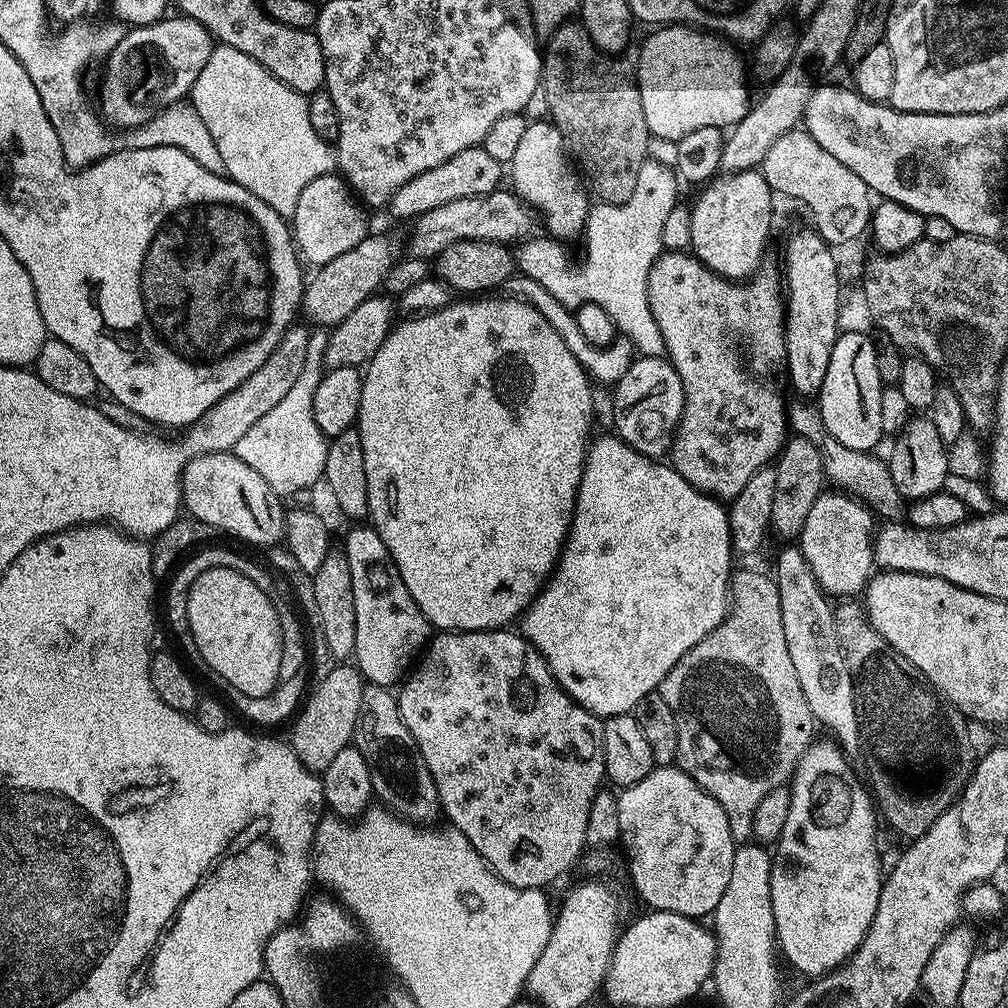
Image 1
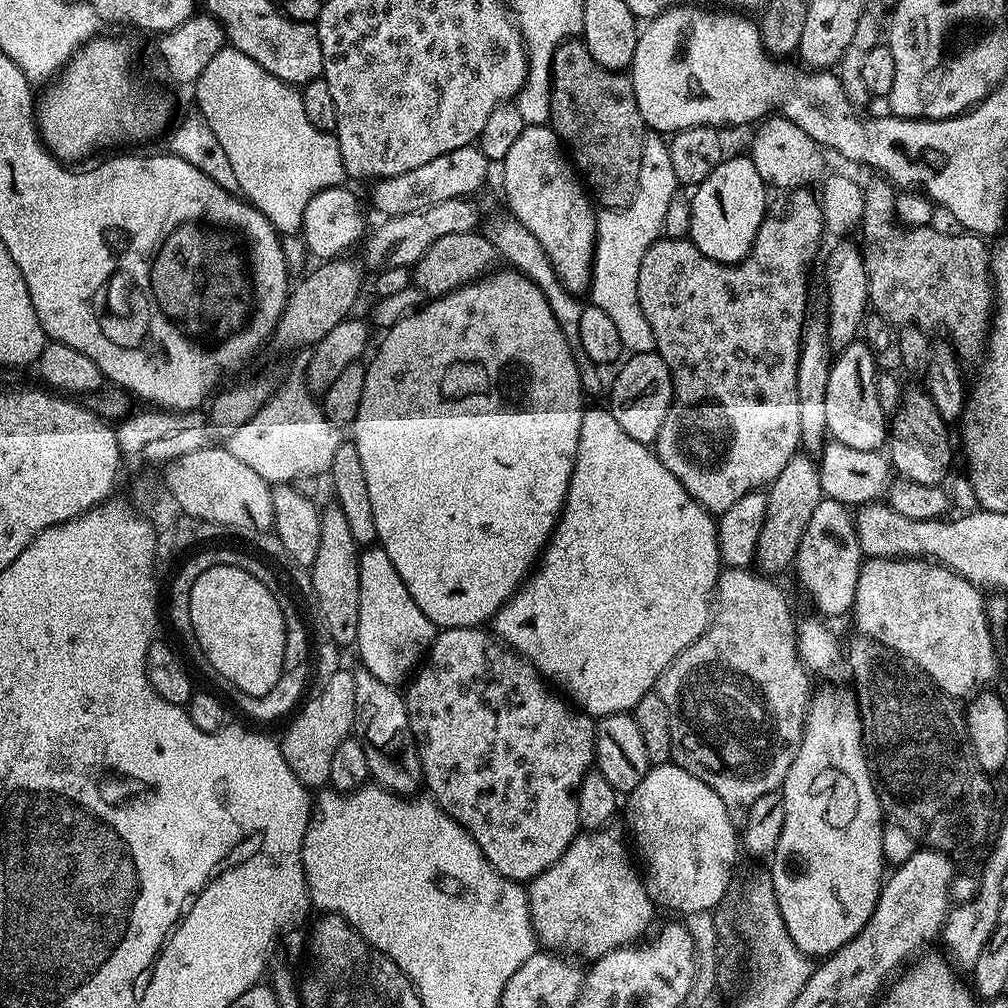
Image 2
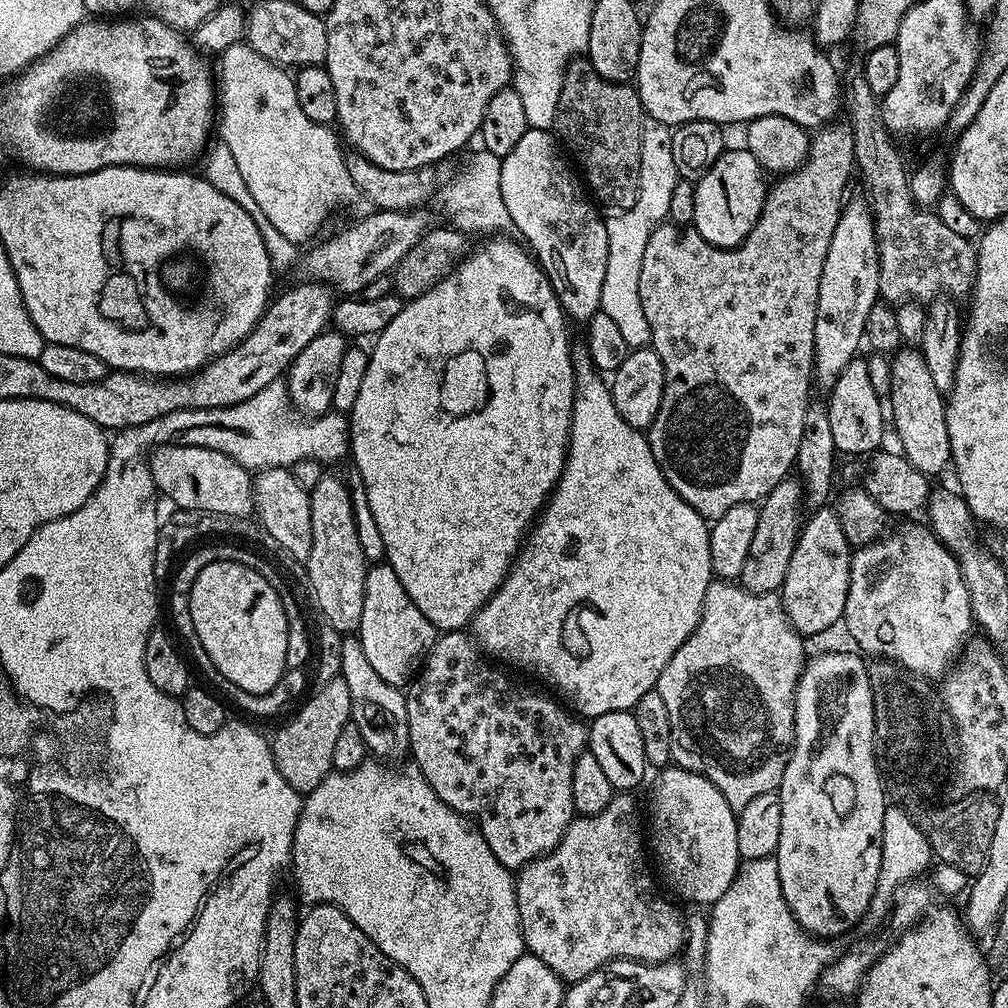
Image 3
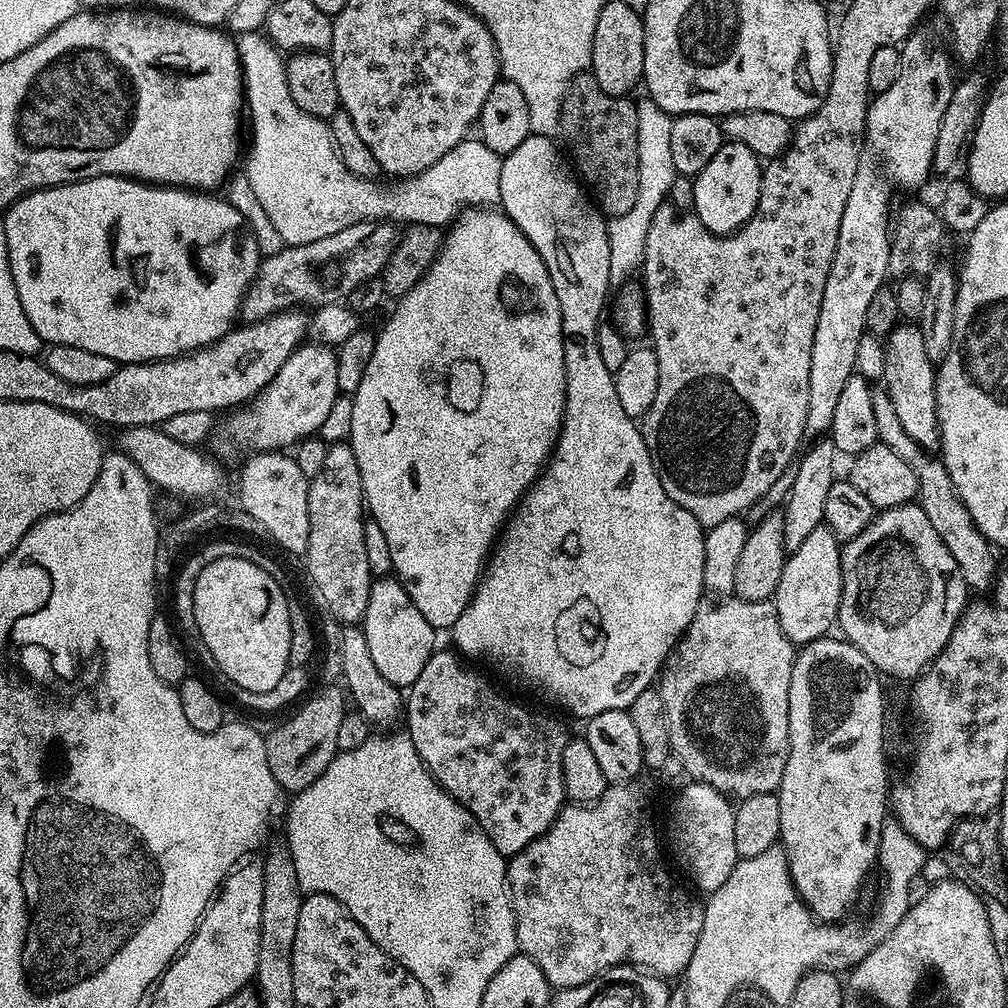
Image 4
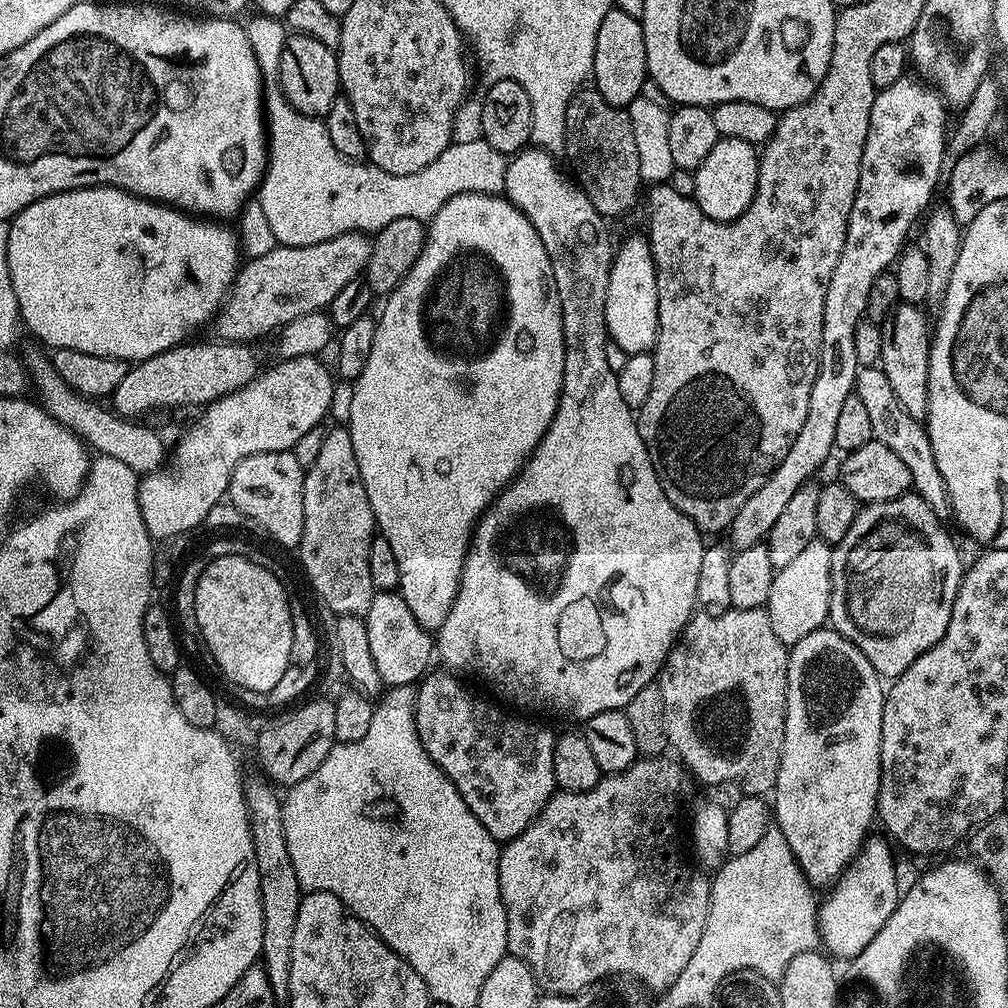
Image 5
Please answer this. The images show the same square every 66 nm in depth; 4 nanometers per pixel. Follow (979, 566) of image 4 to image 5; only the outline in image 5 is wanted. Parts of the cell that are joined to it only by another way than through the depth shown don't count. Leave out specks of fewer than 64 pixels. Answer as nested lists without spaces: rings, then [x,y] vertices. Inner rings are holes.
[[[879,366],[861,368],[857,372],[854,395],[862,398],[870,417],[872,439],[882,442],[882,446],[890,446],[890,450],[894,450],[894,454],[898,454],[900,461],[909,468],[911,491],[920,496],[922,502],[926,502],[926,506],[930,506],[936,516],[947,517],[950,512],[948,491],[946,482],[942,482],[942,473],[938,471],[938,462],[934,462],[934,446],[930,446],[927,427],[922,426],[921,421],[910,418],[906,410],[902,410],[902,404],[898,402],[894,389]]]

